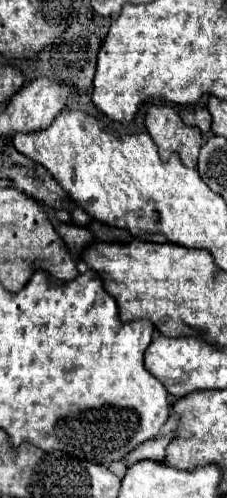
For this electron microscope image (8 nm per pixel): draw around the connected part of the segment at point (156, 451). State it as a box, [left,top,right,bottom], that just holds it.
[124,432,176,466]

